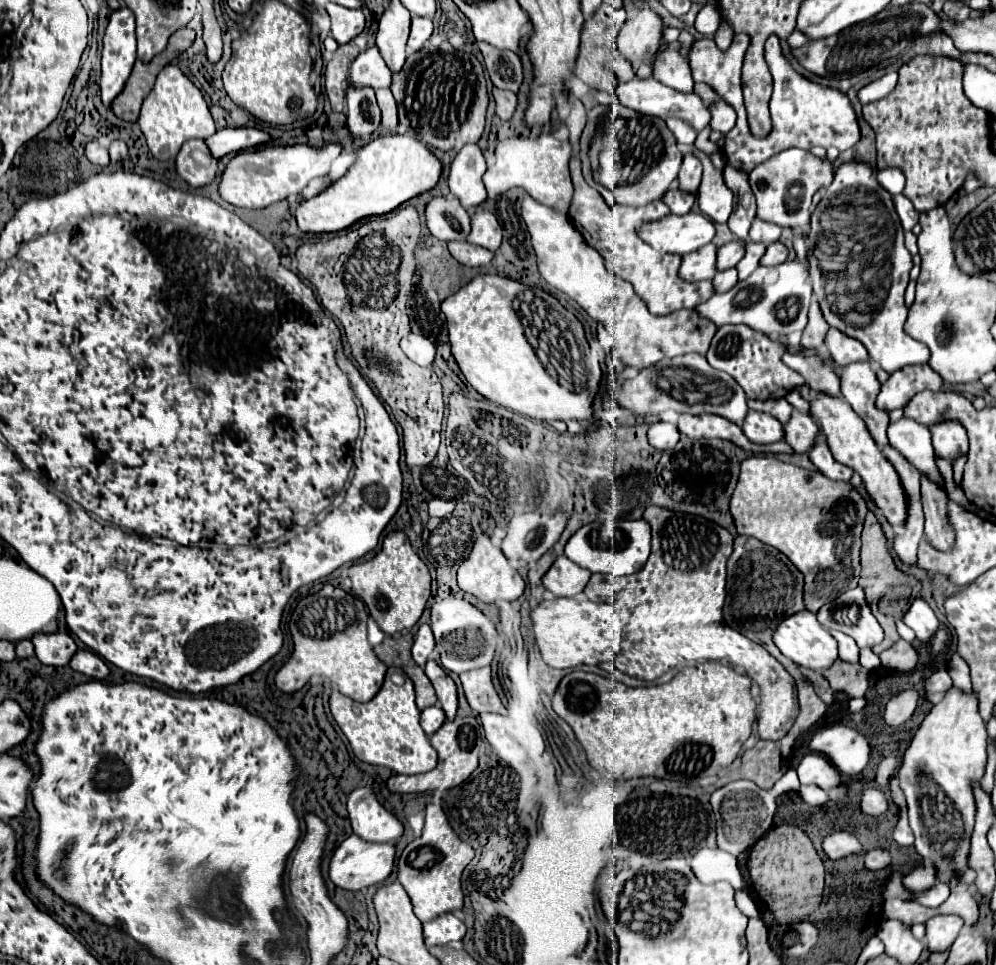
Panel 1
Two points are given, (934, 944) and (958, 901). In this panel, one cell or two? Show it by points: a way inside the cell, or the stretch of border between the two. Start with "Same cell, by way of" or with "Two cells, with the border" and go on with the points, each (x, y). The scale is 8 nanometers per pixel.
Two cells, with the border (938, 915), (948, 915), (948, 913), (955, 913), (956, 915)

